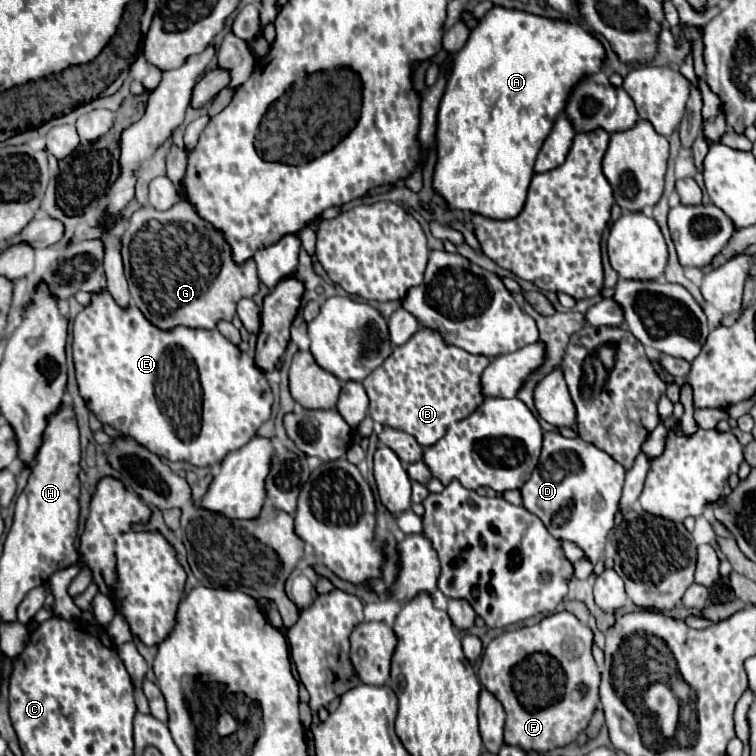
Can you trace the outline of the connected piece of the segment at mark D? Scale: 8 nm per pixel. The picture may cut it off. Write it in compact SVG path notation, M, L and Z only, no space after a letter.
M545 432L539 464L521 488L523 506L543 522L553 538L577 544L585 560L597 564L605 560L605 546L615 526L625 472L623 464L595 444L581 438L569 440L557 432Z

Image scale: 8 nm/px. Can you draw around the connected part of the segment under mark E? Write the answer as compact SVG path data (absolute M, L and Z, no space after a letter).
M107 292L91 294L91 304L87 308L83 308L83 312L79 312L79 316L75 318L75 324L73 324L73 360L75 360L79 392L85 398L87 408L91 408L91 412L103 424L109 424L115 430L121 430L121 432L129 434L141 446L145 446L153 454L163 456L167 460L183 460L183 462L189 462L193 466L199 466L199 468L213 468L229 454L229 450L237 450L237 448L245 446L257 434L259 426L265 424L271 418L273 392L271 392L271 386L265 378L265 372L257 366L253 354L241 352L219 330L191 330L191 328L185 328L185 326L179 326L171 332L155 330L155 326L151 326L151 322L147 322L143 318L143 314L139 310L135 310L133 306L129 310L119 310L119 306L113 302L113 298Z

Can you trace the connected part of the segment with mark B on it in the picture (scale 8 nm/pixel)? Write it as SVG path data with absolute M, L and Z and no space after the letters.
M421 328L363 380L371 402L369 414L375 422L403 430L423 448L429 448L443 438L451 424L467 418L485 402L481 374L489 362L483 354L469 354L463 348L445 344L437 330Z

